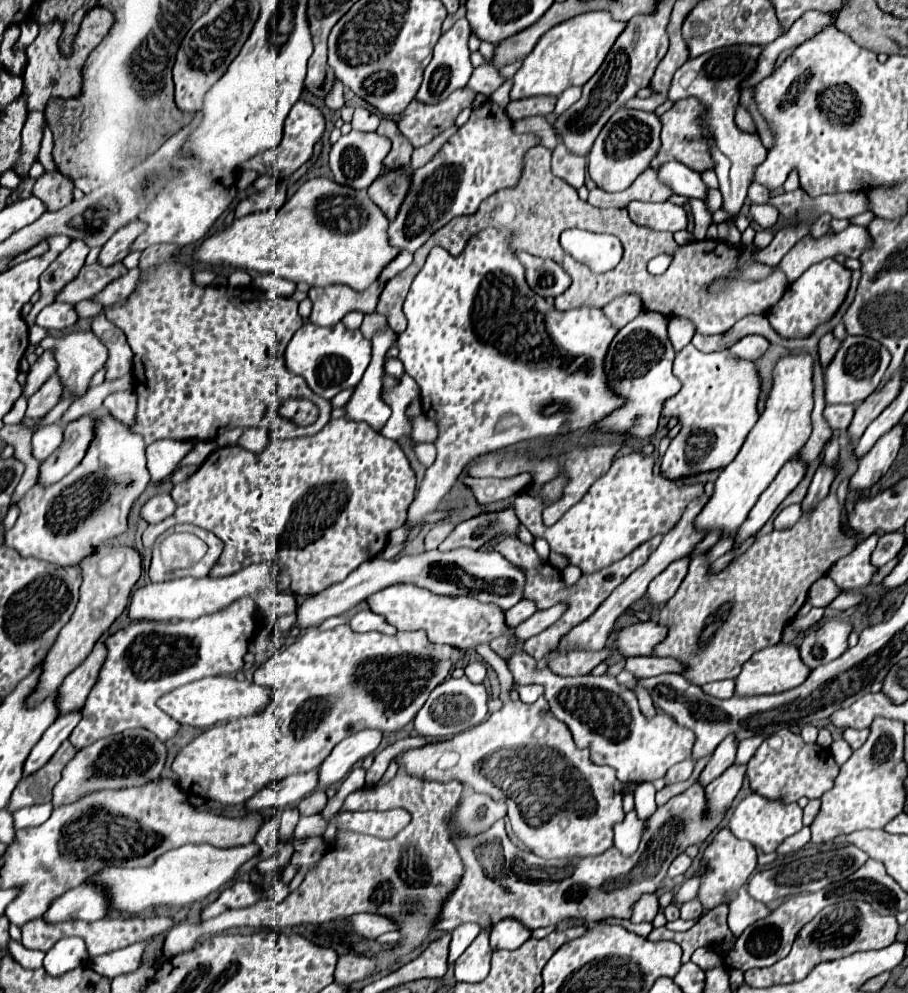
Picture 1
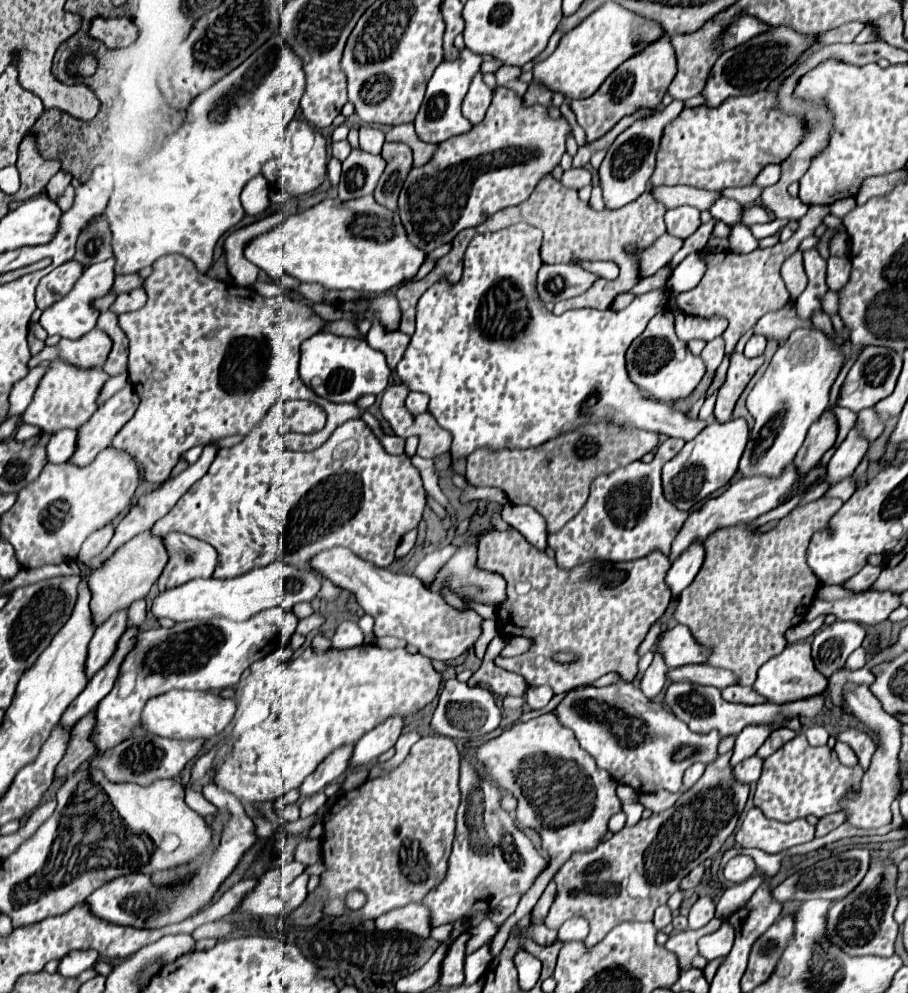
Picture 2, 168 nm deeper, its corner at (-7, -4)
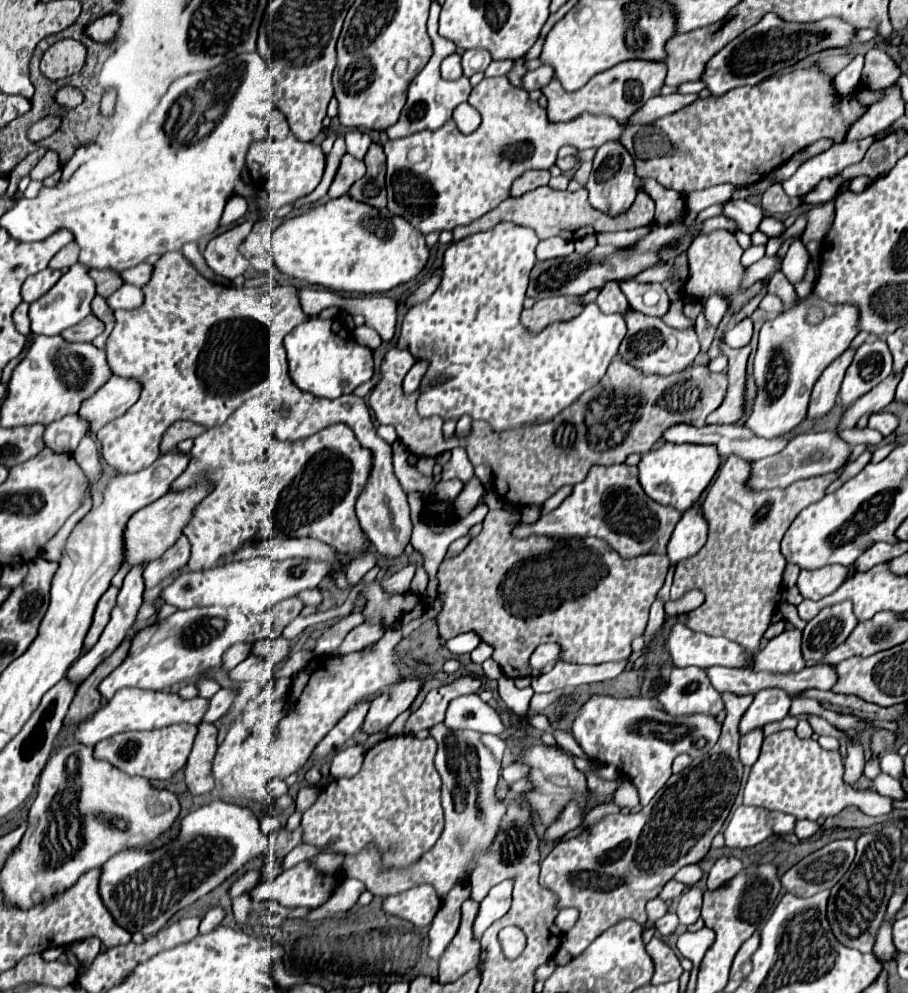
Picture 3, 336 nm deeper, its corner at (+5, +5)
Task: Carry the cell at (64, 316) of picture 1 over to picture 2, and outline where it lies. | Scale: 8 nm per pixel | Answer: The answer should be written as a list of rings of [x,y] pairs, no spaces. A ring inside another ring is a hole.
[[[106,259],[100,261],[96,265],[90,265],[84,269],[84,275],[78,279],[78,283],[74,285],[74,289],[70,291],[70,295],[66,295],[64,299],[60,299],[58,303],[54,303],[52,307],[48,307],[42,317],[40,317],[40,325],[48,331],[48,335],[60,335],[60,337],[68,337],[68,339],[78,339],[84,333],[88,333],[90,329],[94,329],[96,321],[98,321],[98,311],[92,307],[92,301],[98,297],[104,297],[112,283],[114,283],[114,265],[116,259]]]

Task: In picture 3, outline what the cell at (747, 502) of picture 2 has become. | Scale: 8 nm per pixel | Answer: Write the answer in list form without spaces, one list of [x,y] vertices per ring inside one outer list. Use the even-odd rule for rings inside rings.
[[[810,432],[810,434],[798,434],[792,438],[792,442],[774,456],[762,458],[752,462],[752,474],[750,474],[750,486],[754,490],[772,490],[772,488],[786,488],[796,480],[806,480],[812,476],[836,472],[846,466],[850,460],[852,446],[846,444],[840,436],[834,432]]]

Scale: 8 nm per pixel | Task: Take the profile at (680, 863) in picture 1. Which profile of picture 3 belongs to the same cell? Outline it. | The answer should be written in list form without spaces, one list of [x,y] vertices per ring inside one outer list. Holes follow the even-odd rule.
[[[690,864],[690,866],[684,866],[676,876],[674,876],[678,882],[686,884],[686,886],[694,886],[700,882],[702,878],[702,870],[698,864]]]

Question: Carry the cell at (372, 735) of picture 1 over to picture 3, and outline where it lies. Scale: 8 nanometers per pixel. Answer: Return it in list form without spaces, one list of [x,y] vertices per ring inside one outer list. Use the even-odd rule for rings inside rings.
[[[412,678],[412,680],[400,680],[398,684],[380,692],[370,702],[370,712],[362,724],[362,730],[366,734],[374,734],[374,732],[388,728],[396,720],[398,714],[402,714],[404,710],[410,708],[410,704],[418,696],[420,688],[422,688],[422,680]]]

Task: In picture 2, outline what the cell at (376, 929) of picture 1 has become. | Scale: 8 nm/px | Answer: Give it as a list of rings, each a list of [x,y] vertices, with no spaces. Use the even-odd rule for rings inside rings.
[[[410,903],[408,907],[400,907],[396,911],[388,911],[376,919],[378,931],[406,931],[416,937],[430,935],[428,909],[422,903]]]

